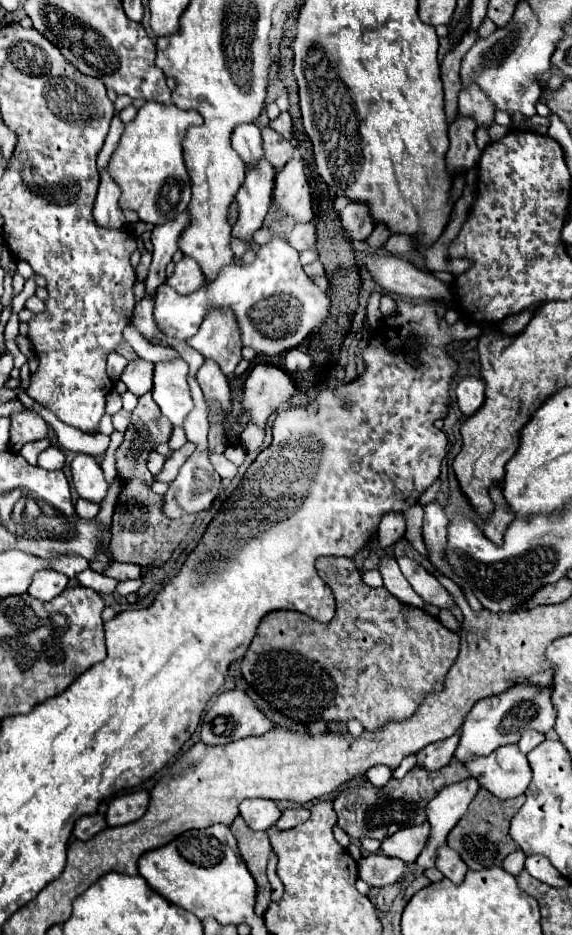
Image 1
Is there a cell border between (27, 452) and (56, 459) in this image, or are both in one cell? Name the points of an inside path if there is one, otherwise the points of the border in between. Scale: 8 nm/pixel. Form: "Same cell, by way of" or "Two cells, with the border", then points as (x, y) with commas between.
Two cells, with the border (38, 466), (38, 457), (41, 455), (41, 452), (44, 452), (45, 450), (47, 450), (47, 448), (50, 448), (52, 446)

